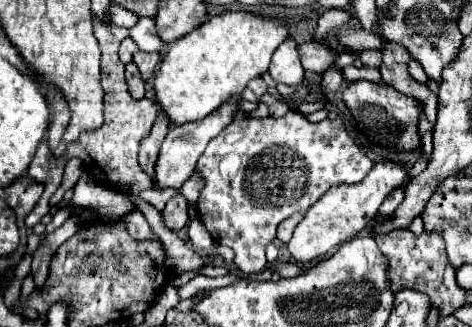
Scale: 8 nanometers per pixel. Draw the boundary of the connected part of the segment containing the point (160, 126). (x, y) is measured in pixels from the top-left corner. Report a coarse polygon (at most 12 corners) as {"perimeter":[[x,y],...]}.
{"perimeter":[[154,121],[148,137],[140,141],[140,167],[154,177],[160,145],[168,121]]}

